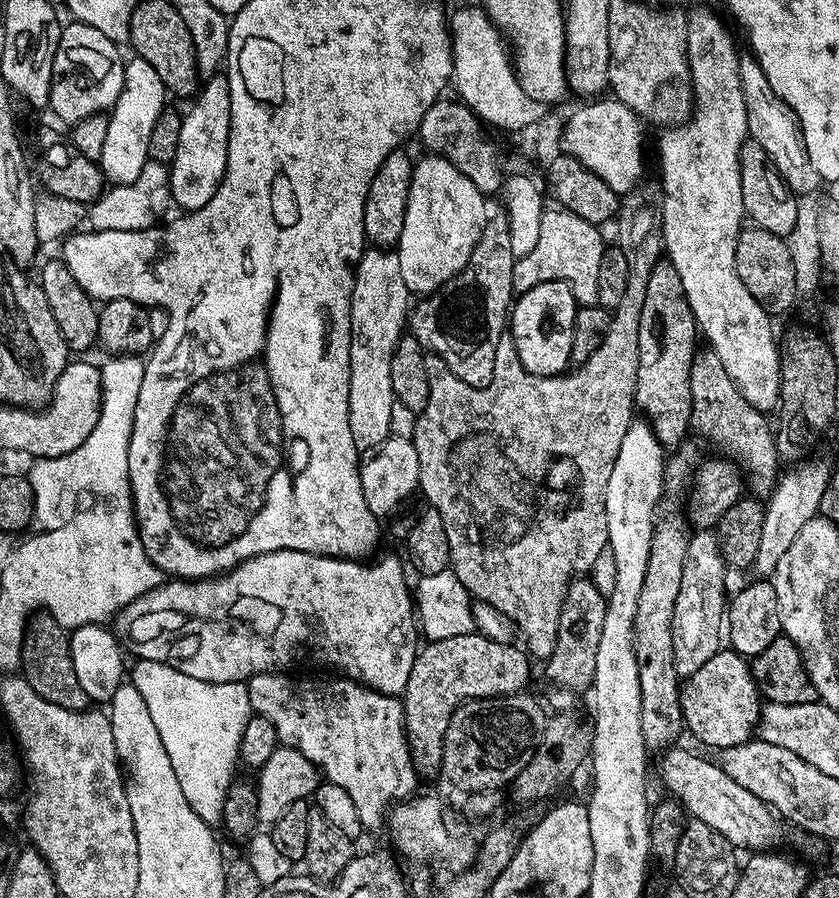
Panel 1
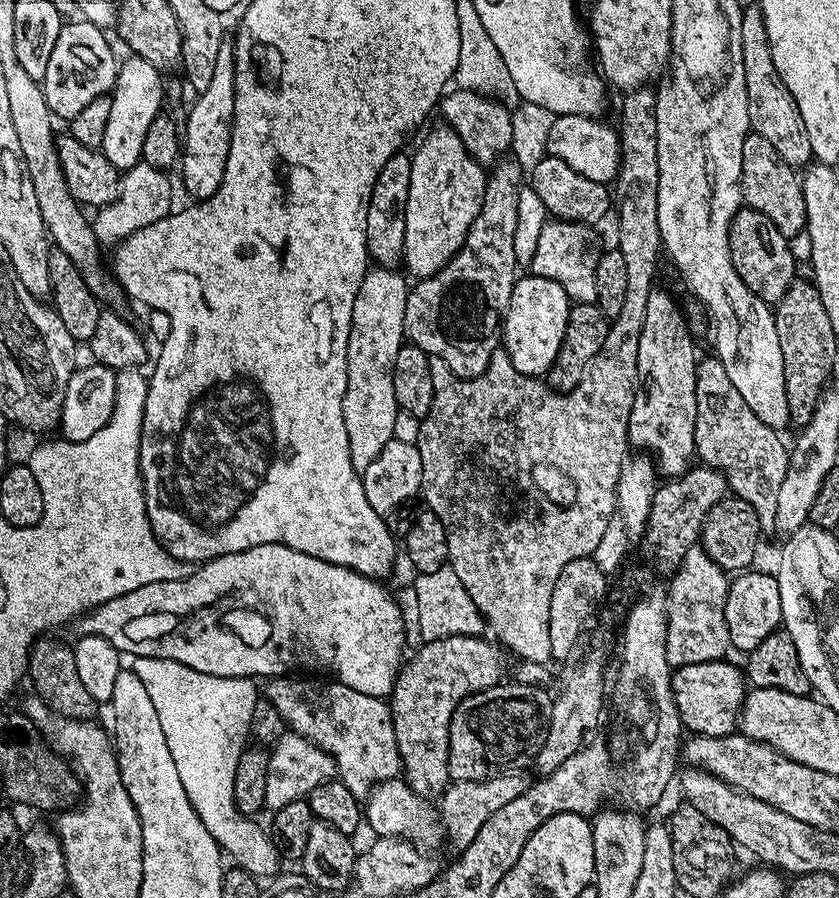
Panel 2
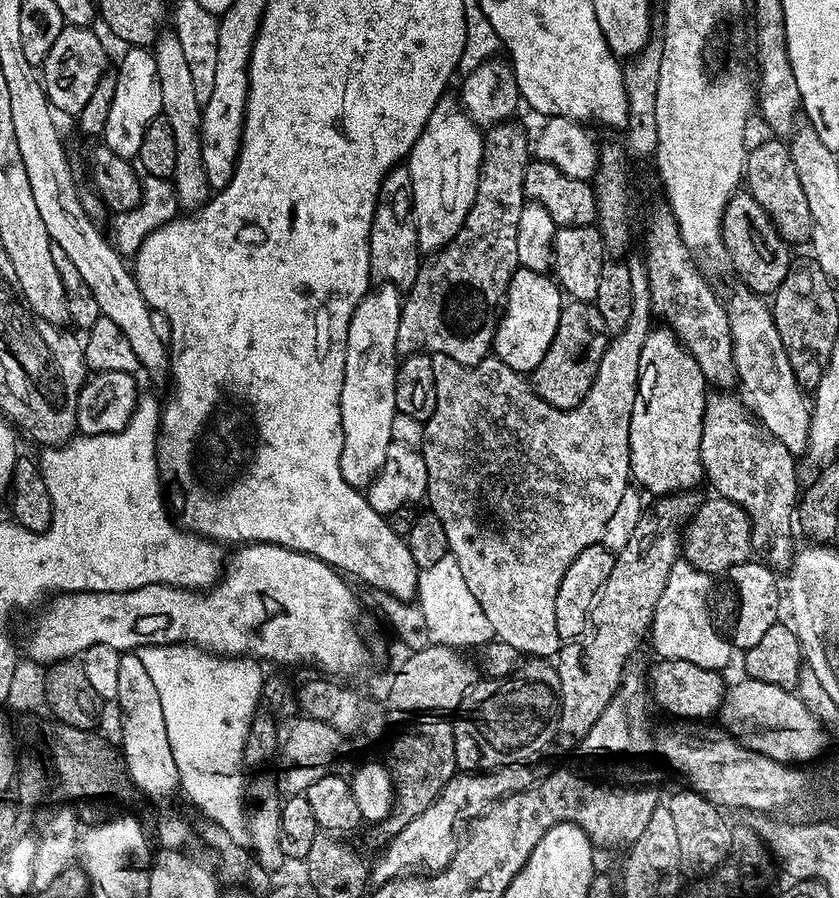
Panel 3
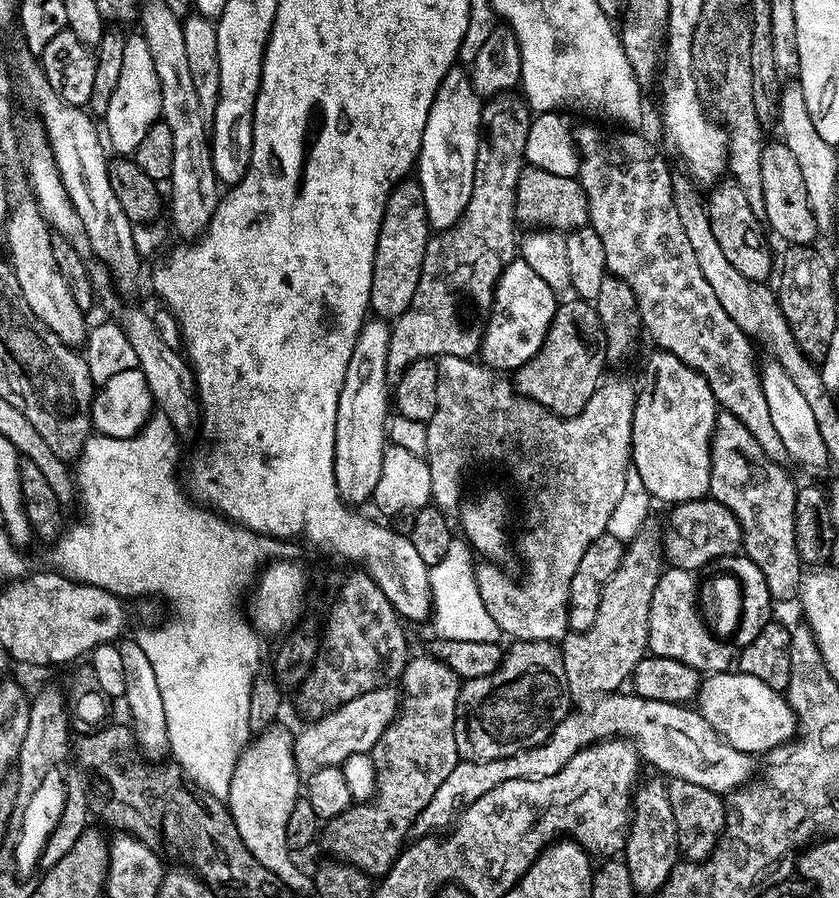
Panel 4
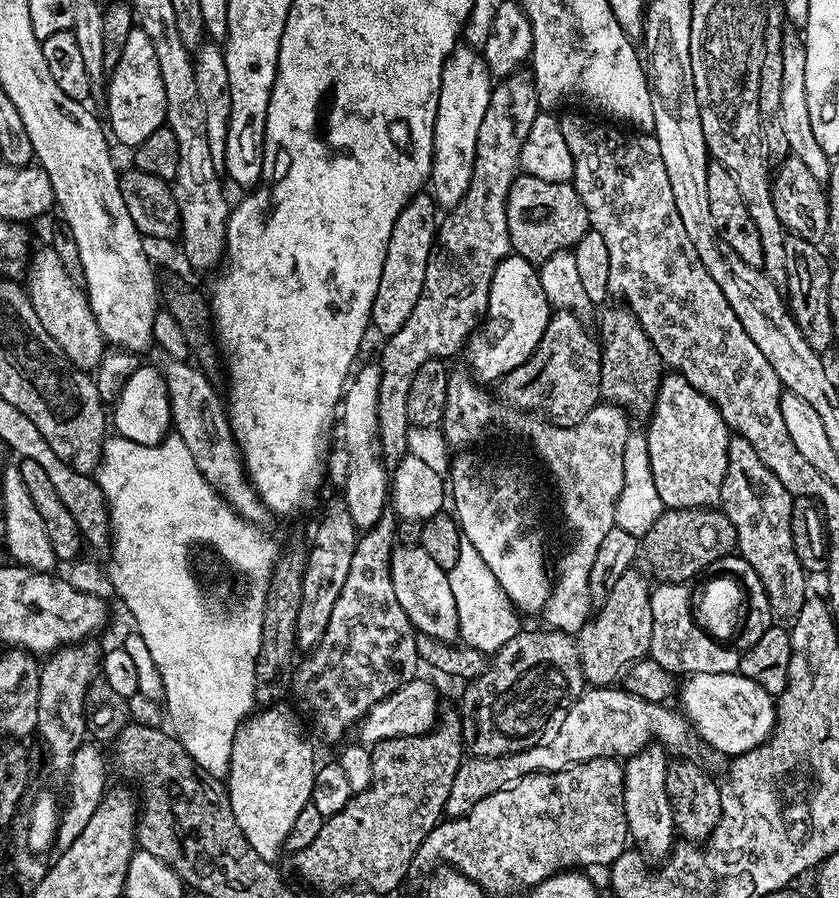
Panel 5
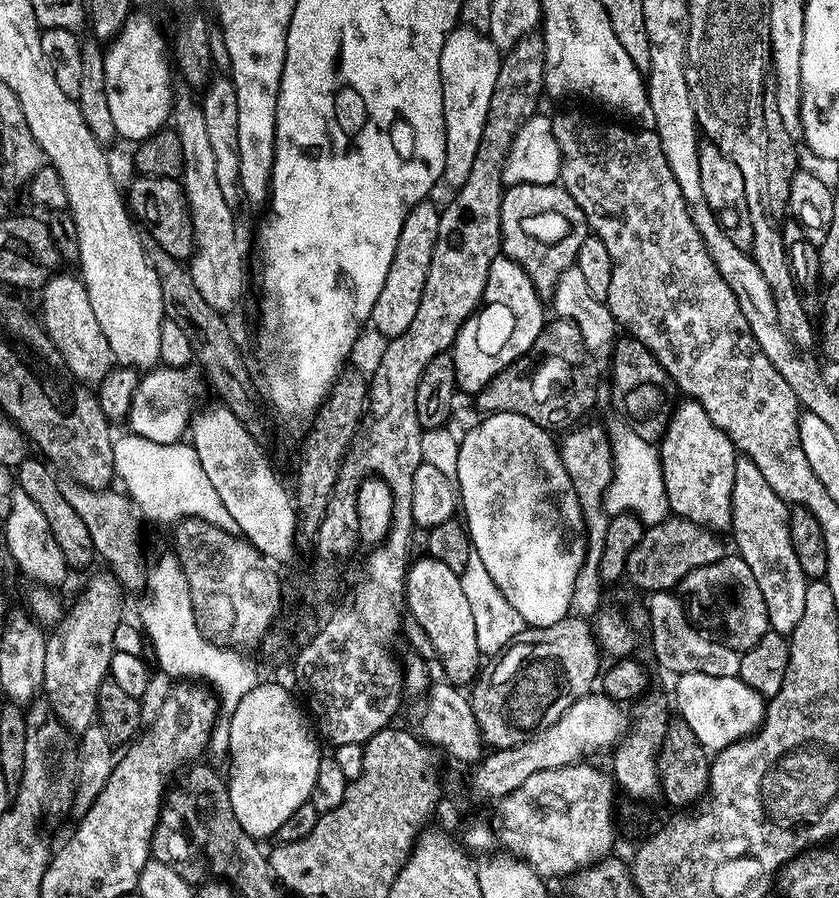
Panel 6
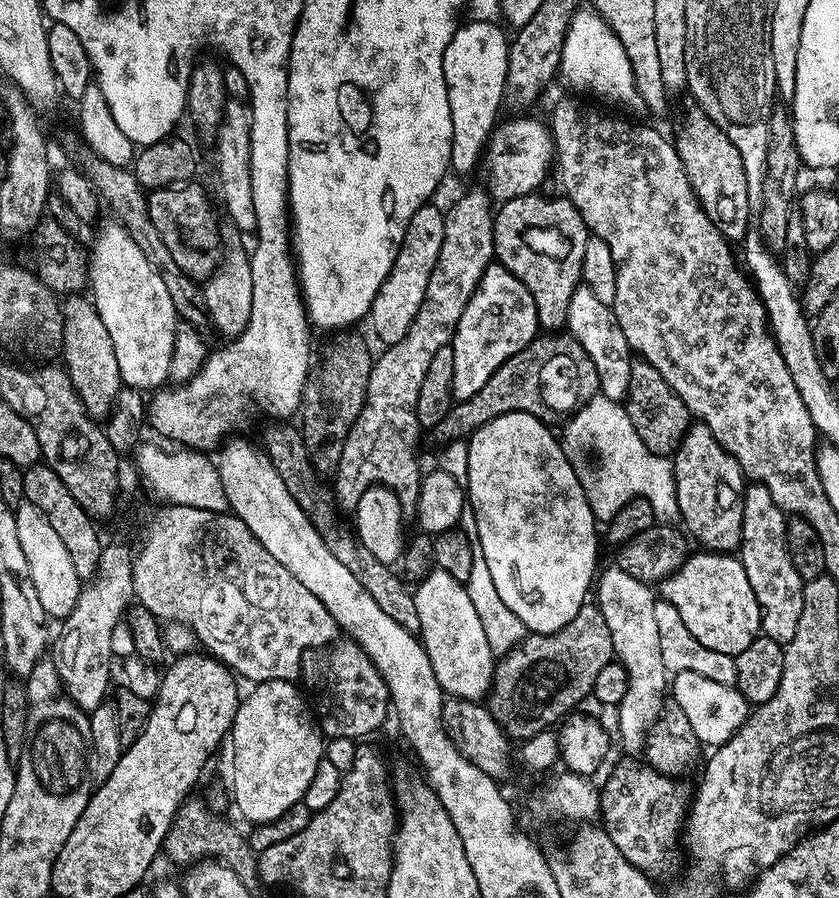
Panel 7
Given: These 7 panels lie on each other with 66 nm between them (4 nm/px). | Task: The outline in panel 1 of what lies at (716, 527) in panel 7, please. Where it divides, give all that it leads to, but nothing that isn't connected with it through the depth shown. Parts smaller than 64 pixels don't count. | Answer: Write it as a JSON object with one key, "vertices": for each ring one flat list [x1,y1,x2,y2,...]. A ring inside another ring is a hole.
{"vertices":[[667,258,660,259,650,273,650,282,646,286,646,303,642,306,642,322,638,325,638,378,634,404,640,408,651,424,654,434,665,449,675,450,685,443,692,423,692,395,690,394,690,366,692,357,698,351,698,325,690,310,690,302,682,290,682,278,678,278,678,270]]}

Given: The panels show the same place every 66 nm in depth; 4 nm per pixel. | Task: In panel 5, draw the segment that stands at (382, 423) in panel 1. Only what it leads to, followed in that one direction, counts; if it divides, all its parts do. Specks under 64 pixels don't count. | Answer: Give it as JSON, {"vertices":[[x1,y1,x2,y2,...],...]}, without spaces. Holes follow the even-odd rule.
{"vertices":[[376,362,362,364,351,373,338,405,338,432,340,428,340,436,344,439,344,452,348,455,348,473,344,476,342,497,357,529,372,530,386,511,386,505,390,500,390,472,387,467,384,469,385,461,382,459,378,439,380,419,376,403,380,385,380,366]]}

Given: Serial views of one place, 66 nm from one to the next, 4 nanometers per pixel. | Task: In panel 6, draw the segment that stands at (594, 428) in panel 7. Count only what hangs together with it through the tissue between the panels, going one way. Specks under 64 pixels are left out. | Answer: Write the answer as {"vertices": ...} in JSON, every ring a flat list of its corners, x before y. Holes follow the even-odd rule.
{"vertices":[[624,422,610,430,612,441,612,480,604,496,604,511,613,516,630,512,646,526,659,524,669,517,670,506,662,478,659,449,653,441,646,440]]}

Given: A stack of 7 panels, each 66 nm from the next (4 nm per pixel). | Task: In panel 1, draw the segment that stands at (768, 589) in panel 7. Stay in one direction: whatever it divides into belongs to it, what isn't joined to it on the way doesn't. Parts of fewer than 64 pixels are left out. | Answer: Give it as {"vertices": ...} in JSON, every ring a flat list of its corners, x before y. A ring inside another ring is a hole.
{"vertices":[[710,350,697,351,690,366,690,394,692,395,693,433,701,436,701,441,709,440,717,453,723,454,740,465,749,489,757,497,764,498,775,488,780,468,780,456,776,453,776,440,772,437,769,417,758,411,734,386,734,378,726,374,722,358]]}

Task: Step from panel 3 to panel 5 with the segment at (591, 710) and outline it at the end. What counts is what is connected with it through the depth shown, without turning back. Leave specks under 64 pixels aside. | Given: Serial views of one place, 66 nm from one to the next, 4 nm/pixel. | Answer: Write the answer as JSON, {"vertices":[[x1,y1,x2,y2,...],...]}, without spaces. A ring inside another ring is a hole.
{"vertices":[[633,566,614,582,614,590,598,605,588,623,575,637,580,655,580,668,584,679,592,686,612,686,623,677,624,671,635,662,651,653,654,618,650,614,649,577]]}

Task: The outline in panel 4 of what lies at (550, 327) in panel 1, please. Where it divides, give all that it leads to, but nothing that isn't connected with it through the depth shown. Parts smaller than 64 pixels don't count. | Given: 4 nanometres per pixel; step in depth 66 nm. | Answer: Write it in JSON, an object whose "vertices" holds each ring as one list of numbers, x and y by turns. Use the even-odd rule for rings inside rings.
{"vertices":[[519,258,512,260,506,270,502,270,492,294,492,313,480,344,479,359,497,370,515,370,530,362,546,338,557,303,557,293,546,286,545,280,531,266]]}

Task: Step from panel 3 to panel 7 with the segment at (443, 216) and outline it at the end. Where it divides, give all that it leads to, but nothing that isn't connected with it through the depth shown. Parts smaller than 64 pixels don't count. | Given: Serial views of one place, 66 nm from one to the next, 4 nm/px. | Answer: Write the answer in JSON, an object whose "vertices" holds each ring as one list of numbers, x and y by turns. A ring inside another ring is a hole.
{"vertices":[[469,19,468,24,461,23,457,27,455,34,450,38,450,42,446,46,446,54,444,55,444,77,446,78,446,90,450,98,450,118,454,122,454,134,452,135,452,163,450,165,451,171,468,172,475,166,476,162,481,161,482,155,485,153,486,145,497,127,498,119,496,115,499,114,500,108,504,104,504,87,506,86,506,70,508,69,508,45,510,43,509,37,504,37,504,32,499,28,499,23,490,20,473,20]]}

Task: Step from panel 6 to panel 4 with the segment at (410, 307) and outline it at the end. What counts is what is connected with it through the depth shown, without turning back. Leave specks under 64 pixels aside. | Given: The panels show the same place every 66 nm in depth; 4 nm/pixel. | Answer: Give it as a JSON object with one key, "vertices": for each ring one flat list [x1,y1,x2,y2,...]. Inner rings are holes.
{"vertices":[[405,179,388,196,388,205,380,223,374,254,374,278,370,286,370,308,377,317,395,318,410,306,418,290,422,258,426,254,429,239,430,225,426,206,422,202,422,190,415,179]]}

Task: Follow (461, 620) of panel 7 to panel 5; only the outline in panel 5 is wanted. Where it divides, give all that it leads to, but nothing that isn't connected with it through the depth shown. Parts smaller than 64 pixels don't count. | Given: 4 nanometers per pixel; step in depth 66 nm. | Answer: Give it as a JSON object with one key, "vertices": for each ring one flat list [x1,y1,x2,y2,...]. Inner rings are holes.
{"vertices":[[396,546,392,549,391,573,394,596,409,616,415,631,425,632,436,640,455,641,458,636,456,608,447,571,438,566,438,562,434,562,424,548]]}

